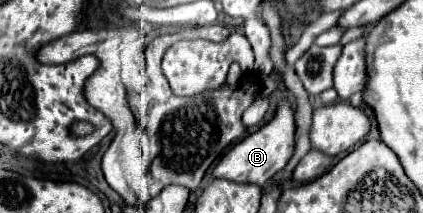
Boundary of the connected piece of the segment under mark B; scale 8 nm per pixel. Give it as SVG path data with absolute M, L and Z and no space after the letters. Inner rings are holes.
M283 101L277 107L275 117L265 127L247 135L243 141L233 145L221 157L221 161L213 169L213 177L235 181L235 183L253 183L263 187L277 171L281 171L287 165L287 161L293 155L293 147L295 147L295 117L293 115L295 115L293 107L287 101Z

